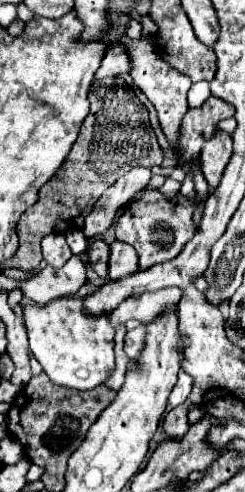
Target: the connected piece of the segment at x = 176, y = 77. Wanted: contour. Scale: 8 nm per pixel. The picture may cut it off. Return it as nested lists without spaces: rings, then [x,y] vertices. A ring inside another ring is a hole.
[[[144,40],[140,42],[132,42],[128,44],[130,48],[130,62],[132,62],[132,80],[134,84],[146,94],[146,98],[154,104],[156,112],[158,112],[158,120],[160,120],[160,126],[170,142],[170,146],[174,148],[174,152],[178,152],[178,138],[180,138],[180,124],[182,124],[182,118],[188,110],[188,102],[186,102],[186,92],[188,88],[192,86],[190,78],[186,78],[182,72],[178,70],[172,70],[164,60],[162,56],[150,48],[150,44],[146,44]]]

